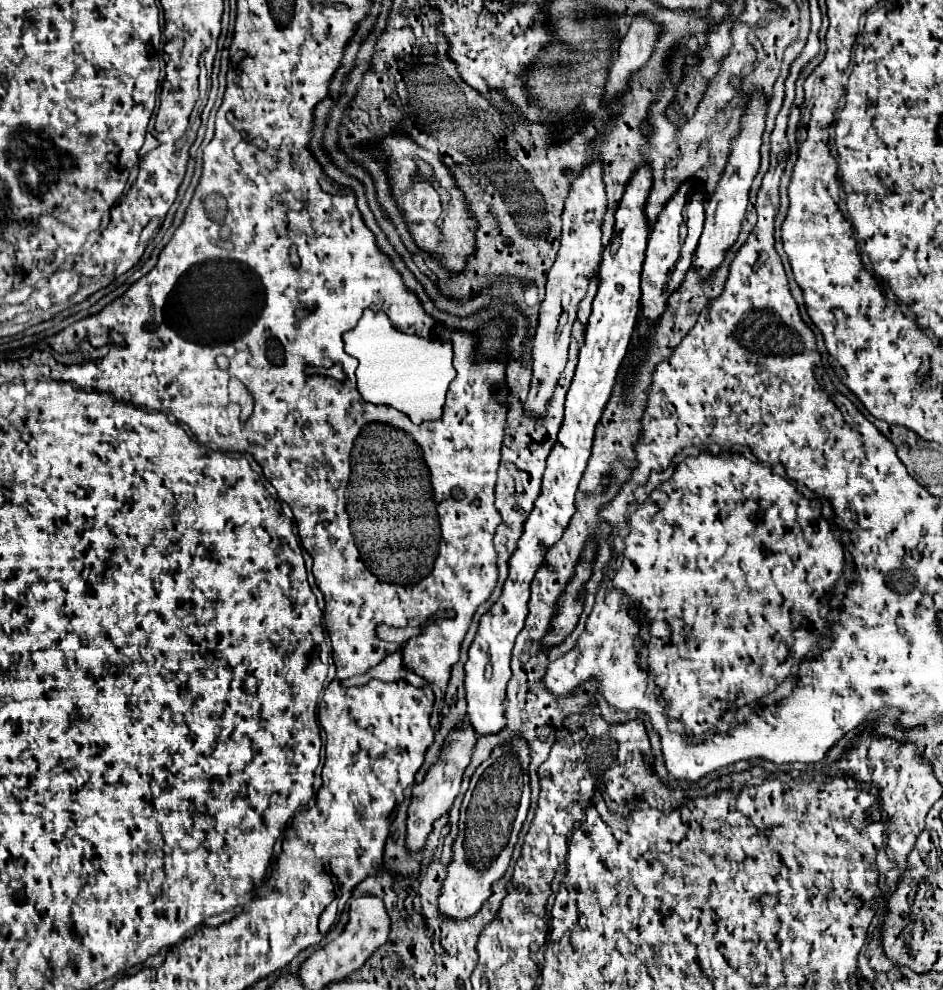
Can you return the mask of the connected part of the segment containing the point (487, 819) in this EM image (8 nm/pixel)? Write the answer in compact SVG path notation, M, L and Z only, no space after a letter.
M513 740L509 748L495 748L491 756L477 768L471 786L461 804L459 832L453 842L453 854L447 864L447 878L437 898L439 914L445 920L473 918L483 902L493 894L491 886L503 878L521 824L529 810L529 748L523 740Z

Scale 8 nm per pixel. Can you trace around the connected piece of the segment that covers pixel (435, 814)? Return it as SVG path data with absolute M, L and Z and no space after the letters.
M465 720L461 730L453 730L449 734L441 760L437 764L433 764L431 770L425 774L425 780L413 788L413 798L411 798L411 806L409 806L409 818L407 818L407 842L405 842L407 850L411 850L411 852L423 850L429 834L433 832L433 822L451 808L451 804L461 788L463 770L471 762L471 752L473 752L475 742L477 742L477 736L475 736L473 728L469 726L469 722Z

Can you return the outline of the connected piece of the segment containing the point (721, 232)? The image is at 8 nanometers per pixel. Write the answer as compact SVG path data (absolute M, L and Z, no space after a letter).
M755 94L755 98L751 98L751 106L747 106L747 110L743 112L743 130L739 132L739 138L731 142L731 158L727 158L723 178L719 178L719 186L715 186L715 192L711 194L705 206L707 212L705 228L695 252L697 256L695 268L703 278L707 278L723 262L725 250L733 246L733 242L739 236L741 220L747 208L749 188L759 170L759 146L761 146L761 134L765 130L765 112L767 112L767 98L759 98L759 94Z

